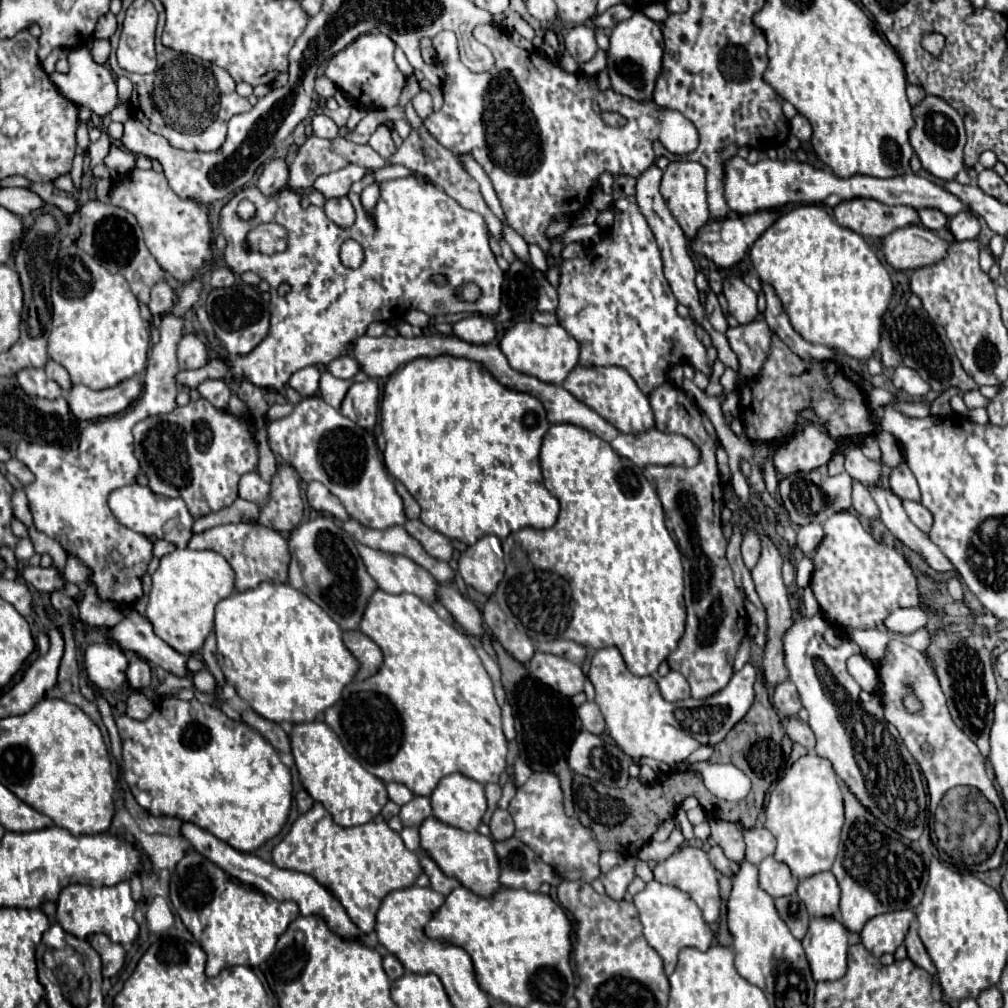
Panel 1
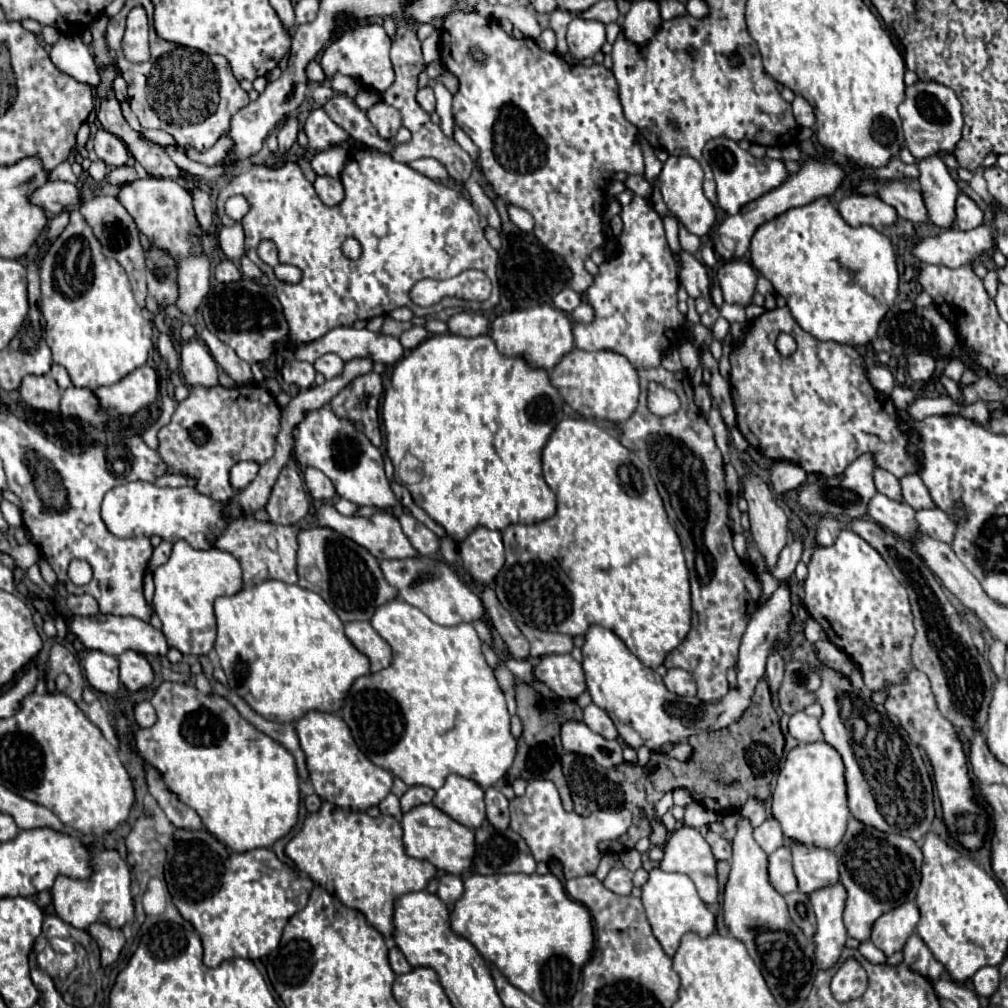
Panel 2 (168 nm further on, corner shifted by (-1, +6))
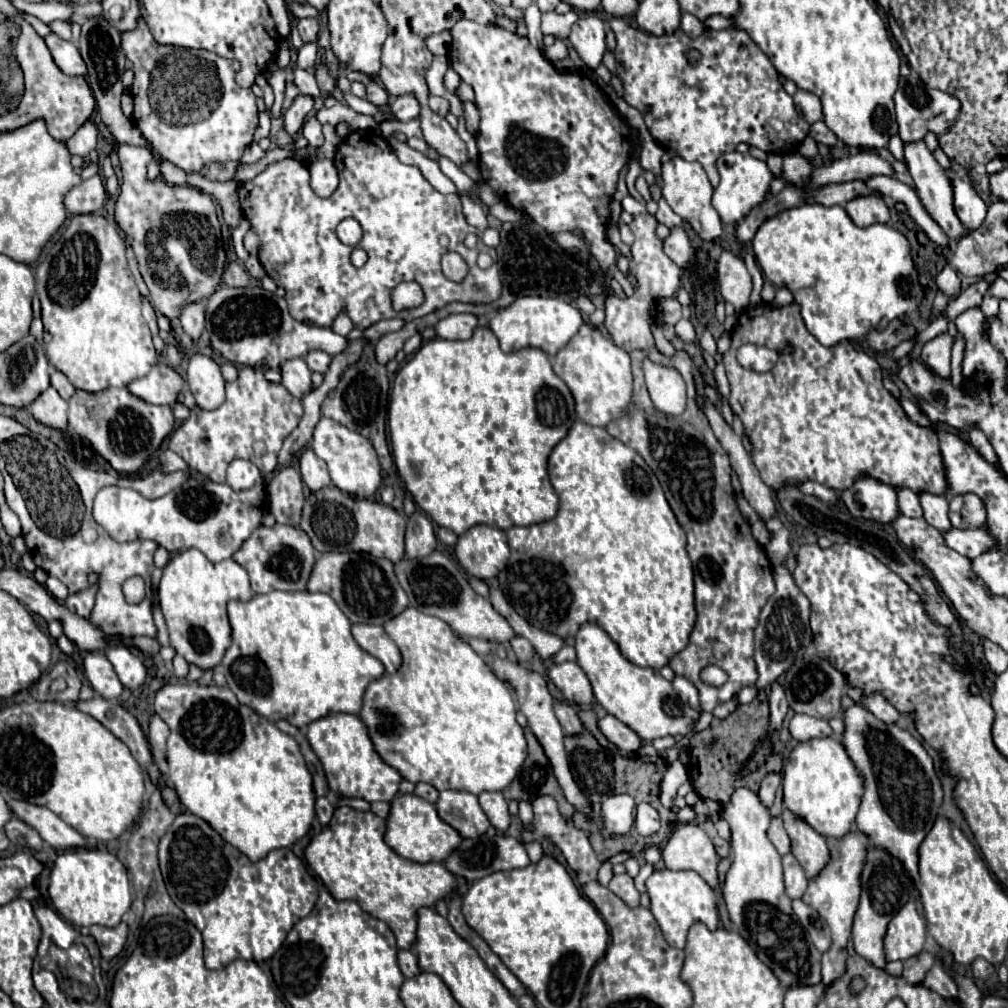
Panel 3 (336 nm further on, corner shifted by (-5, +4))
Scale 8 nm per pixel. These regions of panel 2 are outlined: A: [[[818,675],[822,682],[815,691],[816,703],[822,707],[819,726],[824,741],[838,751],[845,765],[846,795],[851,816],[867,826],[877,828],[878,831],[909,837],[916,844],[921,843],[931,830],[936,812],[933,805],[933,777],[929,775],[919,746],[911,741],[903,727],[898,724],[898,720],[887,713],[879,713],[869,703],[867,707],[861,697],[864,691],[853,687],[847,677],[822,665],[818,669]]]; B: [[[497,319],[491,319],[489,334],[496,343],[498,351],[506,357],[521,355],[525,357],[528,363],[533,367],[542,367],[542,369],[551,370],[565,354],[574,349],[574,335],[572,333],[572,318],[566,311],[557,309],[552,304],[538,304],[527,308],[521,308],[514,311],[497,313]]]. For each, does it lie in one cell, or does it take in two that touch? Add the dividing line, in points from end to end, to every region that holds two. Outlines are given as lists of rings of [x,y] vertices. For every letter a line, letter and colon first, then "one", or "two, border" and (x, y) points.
A: one
B: one

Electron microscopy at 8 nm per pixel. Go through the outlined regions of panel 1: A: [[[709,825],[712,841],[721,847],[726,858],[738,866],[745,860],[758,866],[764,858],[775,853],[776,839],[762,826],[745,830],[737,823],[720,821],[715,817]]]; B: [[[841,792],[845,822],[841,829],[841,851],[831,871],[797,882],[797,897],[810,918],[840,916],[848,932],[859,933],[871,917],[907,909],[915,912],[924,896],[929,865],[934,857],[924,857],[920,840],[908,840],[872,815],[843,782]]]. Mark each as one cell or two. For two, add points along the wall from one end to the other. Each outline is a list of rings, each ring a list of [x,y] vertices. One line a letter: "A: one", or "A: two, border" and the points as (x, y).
A: two, border (745, 830), (742, 835), (745, 859)
B: two, border (831, 871), (840, 890), (838, 914)

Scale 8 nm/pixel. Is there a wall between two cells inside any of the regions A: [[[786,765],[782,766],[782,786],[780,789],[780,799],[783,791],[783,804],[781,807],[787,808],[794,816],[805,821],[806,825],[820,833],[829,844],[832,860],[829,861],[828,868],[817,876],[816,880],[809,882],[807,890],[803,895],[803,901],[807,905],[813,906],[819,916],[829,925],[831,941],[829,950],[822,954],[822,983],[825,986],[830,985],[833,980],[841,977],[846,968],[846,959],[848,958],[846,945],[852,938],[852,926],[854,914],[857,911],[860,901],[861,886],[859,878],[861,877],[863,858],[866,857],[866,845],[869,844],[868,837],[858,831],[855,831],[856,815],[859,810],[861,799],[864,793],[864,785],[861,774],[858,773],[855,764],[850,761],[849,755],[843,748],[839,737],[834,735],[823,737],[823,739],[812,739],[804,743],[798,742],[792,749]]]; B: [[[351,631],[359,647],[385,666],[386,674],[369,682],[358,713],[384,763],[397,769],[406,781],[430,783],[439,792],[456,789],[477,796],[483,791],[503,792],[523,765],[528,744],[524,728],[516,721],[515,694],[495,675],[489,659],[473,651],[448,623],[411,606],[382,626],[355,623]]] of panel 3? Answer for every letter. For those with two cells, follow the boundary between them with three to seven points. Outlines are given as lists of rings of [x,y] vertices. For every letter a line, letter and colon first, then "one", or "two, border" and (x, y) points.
A: two, border (853, 830), (847, 832), (839, 839), (833, 837), (826, 838)
B: two, border (382, 625), (382, 629), (396, 645), (401, 655), (400, 665), (394, 672), (386, 674)

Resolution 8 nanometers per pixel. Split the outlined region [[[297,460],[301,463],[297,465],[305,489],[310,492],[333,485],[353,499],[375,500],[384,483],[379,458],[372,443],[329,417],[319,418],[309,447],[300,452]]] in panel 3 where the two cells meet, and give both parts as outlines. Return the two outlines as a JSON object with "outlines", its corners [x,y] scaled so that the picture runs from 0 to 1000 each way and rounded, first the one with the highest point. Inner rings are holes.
{"outlines":[[[[318,413],[311,428],[307,443],[324,461],[330,482],[350,495],[374,495],[381,473],[374,448],[363,434],[326,414]]],[[[308,443],[302,444],[294,454],[294,457],[295,456],[299,459],[299,461],[295,461],[305,487],[316,487],[329,481],[324,461],[313,451]]]]}

